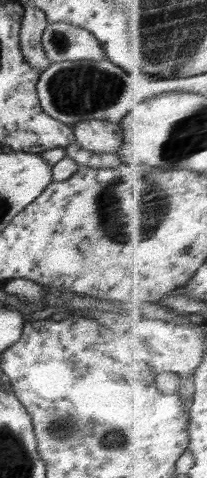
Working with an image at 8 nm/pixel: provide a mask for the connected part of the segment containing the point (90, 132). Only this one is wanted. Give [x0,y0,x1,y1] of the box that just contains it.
[71,120,123,153]

